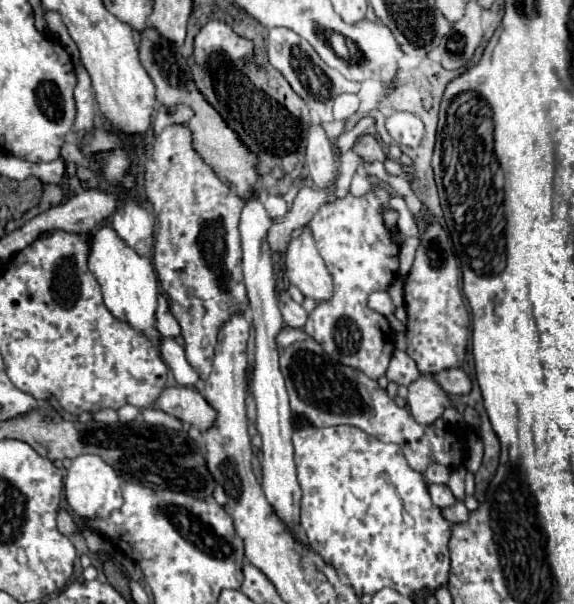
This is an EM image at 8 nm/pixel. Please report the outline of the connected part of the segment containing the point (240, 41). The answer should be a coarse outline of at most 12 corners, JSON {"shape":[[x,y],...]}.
{"shape":[[209,20],[195,36],[193,58],[253,60],[253,42],[227,22]]}

